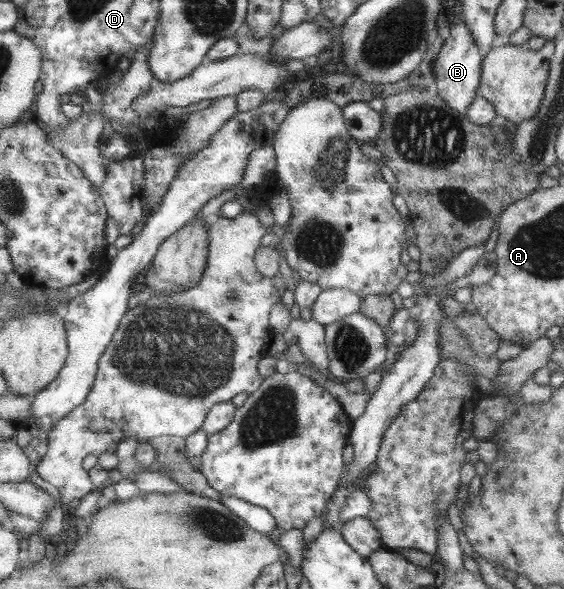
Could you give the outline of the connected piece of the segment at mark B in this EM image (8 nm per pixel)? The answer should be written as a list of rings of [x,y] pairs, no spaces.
[[[455,16],[450,21],[450,36],[437,56],[434,72],[440,97],[447,101],[448,106],[457,109],[461,114],[467,114],[471,103],[477,99],[482,80],[483,60],[484,57],[481,56],[471,28],[464,18]]]

